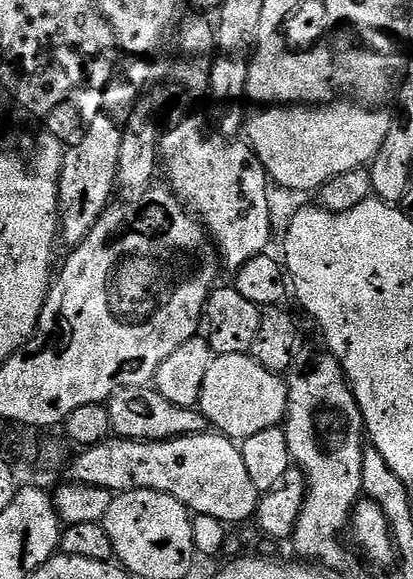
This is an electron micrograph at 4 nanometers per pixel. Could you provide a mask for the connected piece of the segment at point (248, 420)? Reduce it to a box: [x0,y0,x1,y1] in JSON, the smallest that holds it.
[198,354,290,441]

